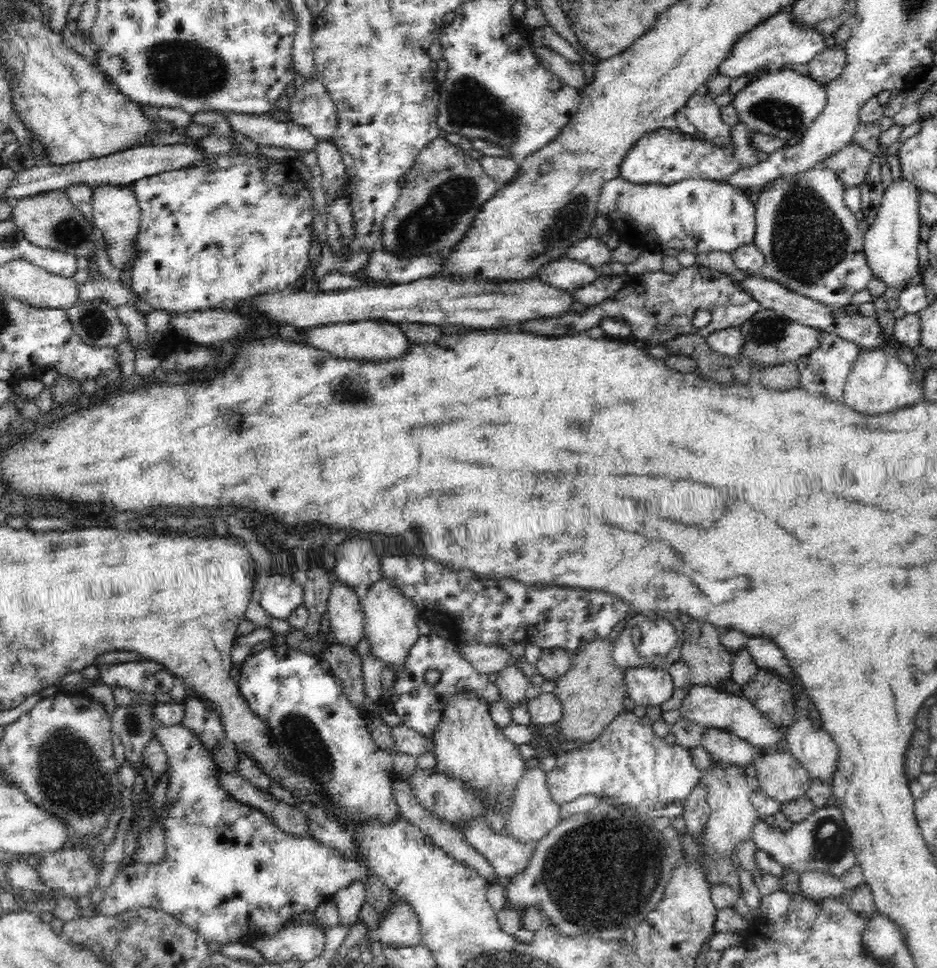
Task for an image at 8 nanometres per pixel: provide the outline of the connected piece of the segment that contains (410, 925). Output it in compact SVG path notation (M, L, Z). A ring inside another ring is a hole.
M401 900L392 903L386 913L381 916L380 927L376 932L368 932L368 936L358 944L380 940L392 948L411 947L421 944L423 938L417 916L412 907Z

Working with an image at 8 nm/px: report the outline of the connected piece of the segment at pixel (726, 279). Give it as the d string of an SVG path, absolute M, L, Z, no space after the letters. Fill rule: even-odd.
M698 264L682 267L676 273L648 272L632 275L610 297L601 304L589 306L582 313L567 313L560 317L545 317L520 323L520 329L536 332L543 336L569 336L598 327L603 319L619 319L631 328L632 338L649 340L654 346L661 345L682 335L699 335L705 339L726 328L741 327L761 309L760 302L750 295L729 274L704 268ZM707 310L712 315L708 326L696 328L693 318L697 312Z

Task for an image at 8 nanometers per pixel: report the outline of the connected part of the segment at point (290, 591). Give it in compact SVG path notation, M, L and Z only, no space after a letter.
M276 572L267 578L266 588L261 592L259 603L270 617L287 620L303 603L303 591L292 575Z

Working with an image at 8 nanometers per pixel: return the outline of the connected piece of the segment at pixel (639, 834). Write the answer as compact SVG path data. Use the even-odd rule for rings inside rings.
M607 798L587 814L564 818L537 842L528 868L511 876L510 883L504 889L506 907L523 911L530 906L537 906L550 918L549 926L560 930L566 937L587 935L605 941L623 939L626 930L635 930L645 914L656 908L672 876L674 866L669 859L669 850L650 824L650 818L644 822L644 817L636 813L626 816Z

